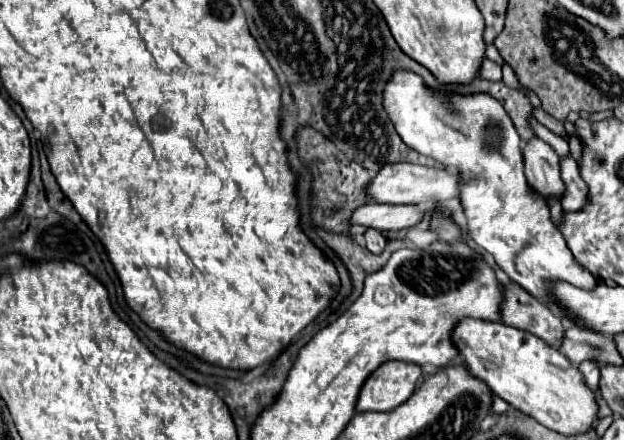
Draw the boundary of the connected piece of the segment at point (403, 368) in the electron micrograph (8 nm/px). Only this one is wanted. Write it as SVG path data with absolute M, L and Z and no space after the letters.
M407 362L381 364L363 384L357 400L357 412L385 412L395 410L415 390L415 382L421 378L421 366Z

